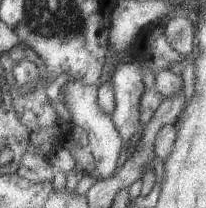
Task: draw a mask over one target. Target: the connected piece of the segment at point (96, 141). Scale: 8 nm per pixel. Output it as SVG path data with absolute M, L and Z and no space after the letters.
M68 76L67 83L63 85L63 102L71 112L71 122L73 125L81 125L89 136L88 149L92 153L95 161L94 173L101 180L111 179L117 169L117 161L122 151L123 139L119 131L115 129L111 115L105 113L97 101L98 85L85 85L81 79L71 79Z

